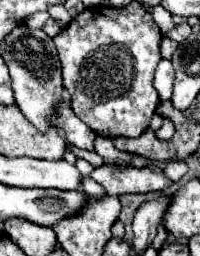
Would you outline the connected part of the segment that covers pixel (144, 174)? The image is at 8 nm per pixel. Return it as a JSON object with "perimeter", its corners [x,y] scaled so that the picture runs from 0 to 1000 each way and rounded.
{"perimeter":[[[515,641],[465,664],[455,695],[485,719],[505,719],[525,750],[555,766],[605,766],[645,750],[735,758],[735,750],[785,750],[785,742],[835,742],[865,719],[785,648],[615,656],[575,641]]]}

